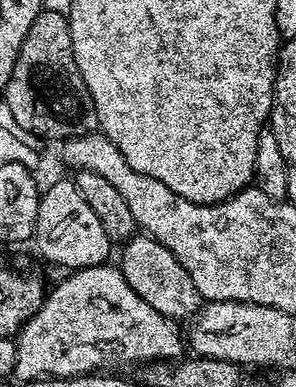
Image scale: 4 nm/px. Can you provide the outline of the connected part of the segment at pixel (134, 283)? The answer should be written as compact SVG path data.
M138 232L124 243L120 250L119 269L123 272L127 284L131 284L131 288L135 288L135 292L139 292L139 296L143 296L143 300L147 300L151 308L155 308L155 312L174 320L189 320L201 309L203 299L199 288L195 288L191 276L187 276L187 268L183 268L179 260L175 260L171 248L163 248L159 240L147 233Z

